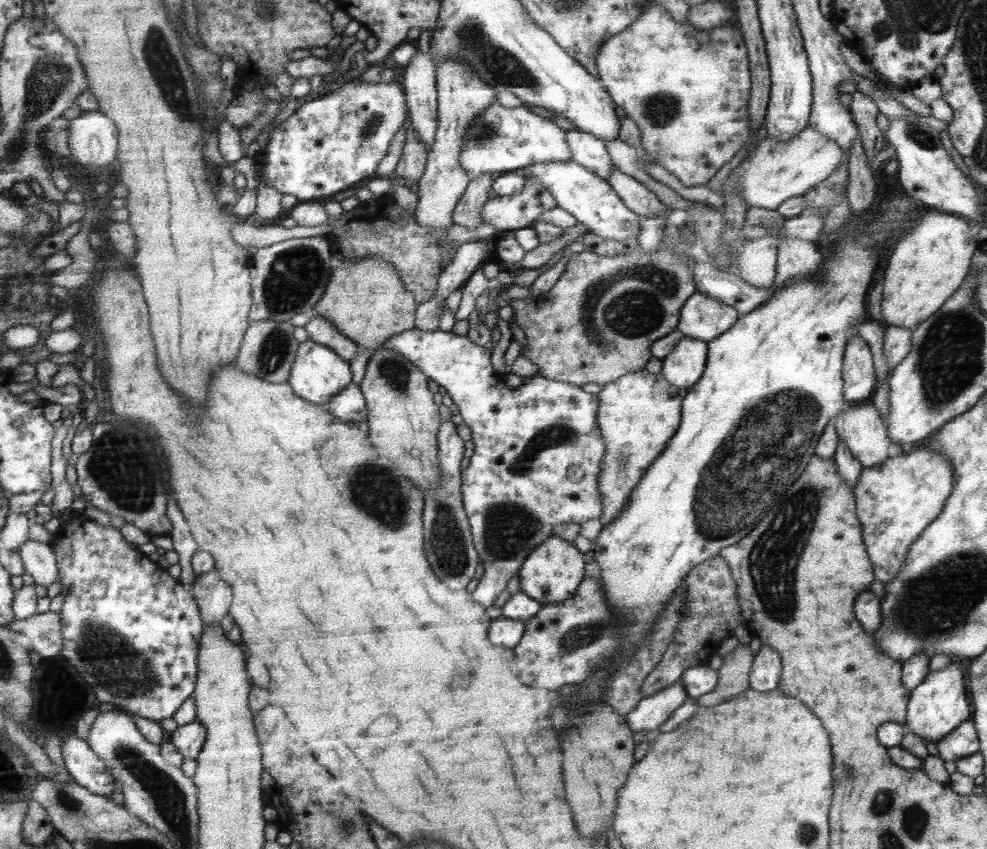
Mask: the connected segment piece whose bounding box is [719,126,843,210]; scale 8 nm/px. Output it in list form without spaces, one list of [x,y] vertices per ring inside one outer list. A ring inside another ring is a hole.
[[[809,126],[801,130],[799,134],[792,136],[788,142],[781,142],[781,144],[777,144],[773,138],[767,136],[757,142],[757,146],[751,154],[745,154],[743,161],[731,170],[719,190],[724,195],[727,195],[729,191],[733,195],[739,195],[749,207],[776,210],[777,206],[785,200],[801,196],[819,182],[825,181],[825,178],[829,177],[829,174],[840,165],[841,158],[843,158],[841,147],[832,139],[825,137],[824,134],[811,129]]]

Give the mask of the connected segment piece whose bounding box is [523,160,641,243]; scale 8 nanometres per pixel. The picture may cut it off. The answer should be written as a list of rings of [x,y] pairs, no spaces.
[[[569,161],[544,162],[523,168],[525,176],[535,178],[551,194],[557,207],[569,213],[578,223],[585,226],[586,232],[596,234],[615,243],[637,238],[641,232],[640,216],[629,210],[616,191],[600,175],[585,169],[580,163]]]

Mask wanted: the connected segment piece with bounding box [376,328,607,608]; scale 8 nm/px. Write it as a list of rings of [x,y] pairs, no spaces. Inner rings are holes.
[[[413,328],[401,334],[395,334],[377,347],[376,350],[379,350],[379,348],[395,350],[397,354],[403,354],[409,362],[413,363],[413,366],[419,367],[426,376],[438,384],[443,393],[449,394],[451,401],[459,409],[462,422],[471,429],[470,441],[473,443],[474,450],[470,456],[468,467],[464,470],[464,484],[461,485],[461,494],[464,495],[465,514],[468,514],[468,525],[471,527],[472,546],[476,549],[476,553],[479,555],[480,562],[484,567],[484,572],[471,594],[481,606],[485,606],[485,608],[494,606],[493,601],[504,590],[504,584],[507,584],[507,580],[515,573],[520,572],[520,565],[523,564],[528,554],[547,541],[554,534],[554,528],[557,525],[570,522],[579,525],[586,520],[600,518],[601,513],[604,512],[604,496],[601,495],[600,490],[600,472],[601,461],[604,460],[607,448],[596,420],[599,400],[595,394],[589,394],[582,387],[569,384],[568,382],[559,382],[556,379],[546,379],[539,375],[531,377],[529,382],[521,383],[518,387],[505,387],[502,377],[498,376],[492,369],[490,362],[491,350],[473,345],[466,336],[456,336],[450,332],[441,332],[439,329],[432,332],[424,332]]]

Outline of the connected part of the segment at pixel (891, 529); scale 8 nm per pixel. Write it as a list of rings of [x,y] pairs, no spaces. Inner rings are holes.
[[[916,445],[908,453],[887,457],[881,464],[861,468],[855,490],[856,517],[863,529],[863,542],[872,561],[875,578],[885,584],[904,566],[912,543],[936,520],[955,480],[949,459],[943,453]]]

